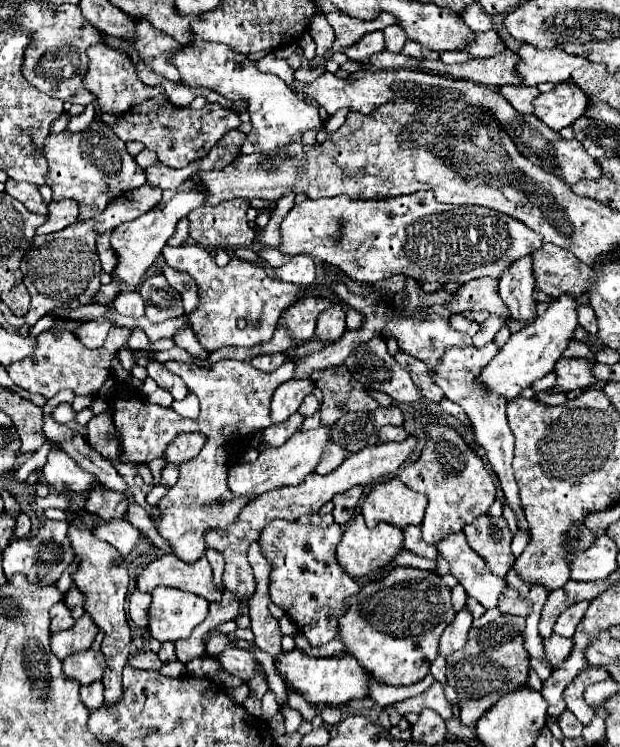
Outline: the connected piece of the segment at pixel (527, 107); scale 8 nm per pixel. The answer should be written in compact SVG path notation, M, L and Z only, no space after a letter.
M516 85L500 87L500 95L508 99L508 103L512 103L512 107L516 107L516 111L520 111L522 115L534 111L532 101L538 93L540 93L538 87L516 87Z

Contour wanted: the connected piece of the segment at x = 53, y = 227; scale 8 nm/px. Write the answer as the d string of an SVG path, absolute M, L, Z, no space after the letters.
M52 201L48 205L48 219L44 225L40 225L36 229L38 235L46 235L46 233L56 233L66 229L68 225L72 225L78 219L78 207L72 201Z

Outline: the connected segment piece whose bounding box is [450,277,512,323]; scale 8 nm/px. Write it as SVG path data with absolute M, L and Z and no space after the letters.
M480 277L476 281L464 283L454 295L452 295L452 313L462 313L466 309L472 311L488 311L492 315L498 315L502 319L512 321L508 307L504 305L502 299L496 299L498 295L498 279L492 277Z

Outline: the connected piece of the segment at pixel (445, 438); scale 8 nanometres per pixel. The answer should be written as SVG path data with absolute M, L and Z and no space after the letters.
M428 425L428 441L418 457L418 461L408 463L398 479L412 491L424 493L428 497L426 515L422 521L424 541L430 545L440 543L450 533L462 531L476 517L486 515L496 499L496 487L492 475L488 475L484 461L464 443L464 439L446 425Z

